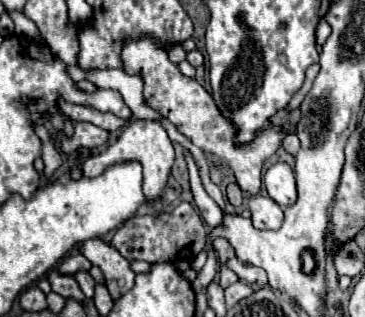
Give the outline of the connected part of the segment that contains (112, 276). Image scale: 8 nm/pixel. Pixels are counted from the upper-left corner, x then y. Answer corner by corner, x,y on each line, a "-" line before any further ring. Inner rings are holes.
102,239
80,243
80,251
92,265
102,269
112,299
124,295
128,289
134,287
136,273
130,269
130,261
120,257
120,253
116,253
116,249
112,249

